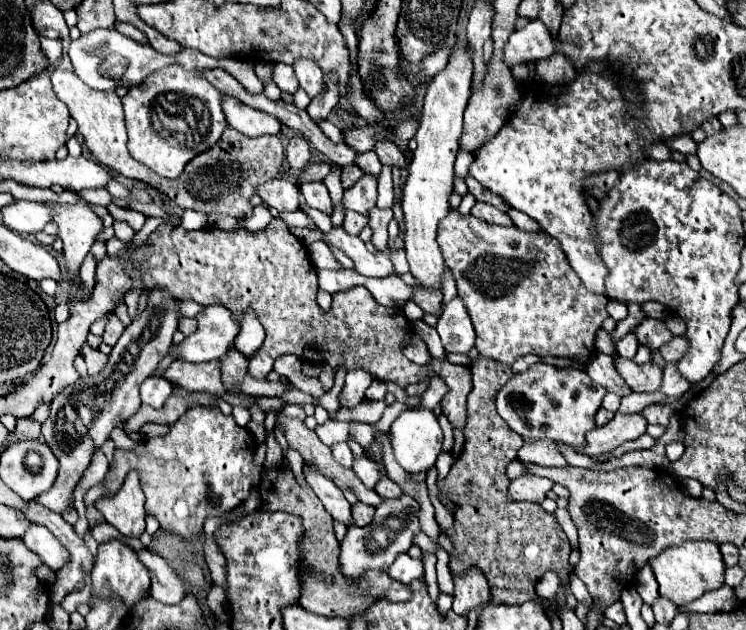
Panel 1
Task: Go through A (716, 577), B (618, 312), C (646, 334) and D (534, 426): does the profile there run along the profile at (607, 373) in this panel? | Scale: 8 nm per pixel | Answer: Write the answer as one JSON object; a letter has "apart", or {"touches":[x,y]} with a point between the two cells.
{"A":"apart","B":"apart","C":"apart","D":{"touches":[594,380]}}

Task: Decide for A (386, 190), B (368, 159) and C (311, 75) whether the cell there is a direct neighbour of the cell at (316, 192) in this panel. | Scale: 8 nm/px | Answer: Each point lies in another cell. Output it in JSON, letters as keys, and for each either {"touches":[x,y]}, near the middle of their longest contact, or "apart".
{"A":"apart","B":"apart","C":"apart"}

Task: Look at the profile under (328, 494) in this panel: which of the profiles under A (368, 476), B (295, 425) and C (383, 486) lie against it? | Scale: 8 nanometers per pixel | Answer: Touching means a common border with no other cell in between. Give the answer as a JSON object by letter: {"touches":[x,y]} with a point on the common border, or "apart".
{"A":"apart","B":{"touches":[324,474]},"C":"apart"}

